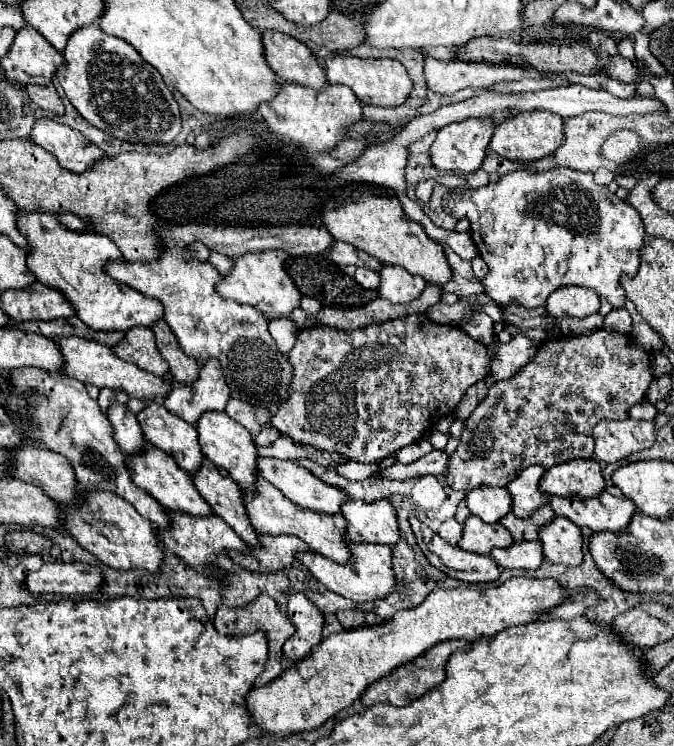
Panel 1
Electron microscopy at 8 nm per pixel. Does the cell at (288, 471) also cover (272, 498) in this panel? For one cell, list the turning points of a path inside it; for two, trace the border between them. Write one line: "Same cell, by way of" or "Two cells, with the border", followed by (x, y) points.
Two cells, with the border (258, 476), (267, 479), (276, 489), (279, 489), (288, 499), (291, 499), (292, 503), (304, 509), (327, 514), (341, 512)

